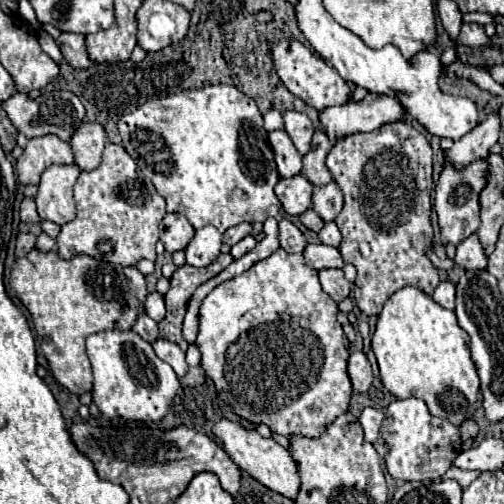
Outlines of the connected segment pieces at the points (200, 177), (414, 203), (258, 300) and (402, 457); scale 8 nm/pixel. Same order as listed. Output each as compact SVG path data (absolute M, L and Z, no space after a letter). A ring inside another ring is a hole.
M215 84L201 90L183 90L165 98L147 100L133 114L125 114L119 120L119 132L123 138L123 148L165 198L167 212L179 212L187 216L193 228L211 224L219 232L225 232L227 228L241 222L253 224L277 216L281 202L273 188L279 182L279 172L273 160L273 150L267 142L263 116L257 110L253 98L245 96L235 86Z
M405 120L383 124L373 132L359 132L343 136L335 142L327 154L327 168L333 174L333 180L345 194L345 206L335 218L343 240L339 252L343 262L349 262L357 268L355 280L355 302L365 316L379 316L385 300L403 286L417 286L425 294L433 294L439 284L439 272L427 258L427 250L433 246L433 226L431 226L431 146L427 138L415 130ZM367 242L369 252L361 250L361 244Z
M283 248L275 250L269 258L259 260L257 264L253 264L249 270L245 270L243 274L221 282L203 302L199 308L199 334L195 340L195 346L201 352L201 366L205 370L205 374L215 382L215 388L219 390L219 396L233 408L233 412L241 418L245 418L251 424L267 424L271 428L271 432L277 432L285 438L293 438L293 436L305 436L305 438L317 438L319 434L323 434L323 430L339 416L345 414L351 402L351 378L347 374L347 358L349 358L349 340L341 328L341 324L337 322L337 302L333 298L329 298L329 294L323 294L323 288L319 286L319 278L317 278L317 270L309 268L303 260L303 254L287 254Z
M419 398L393 400L387 406L385 420L381 424L381 442L389 444L389 452L385 454L385 464L387 472L395 480L441 478L461 452L459 428L443 418L431 416L425 402Z

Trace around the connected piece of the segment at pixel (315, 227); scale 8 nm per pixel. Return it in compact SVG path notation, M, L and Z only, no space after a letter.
M307 210L307 212L303 212L301 216L299 216L299 220L301 220L301 224L303 226L307 226L309 230L313 230L313 232L319 232L321 228L323 228L323 220L319 218L319 214L315 212L315 210Z

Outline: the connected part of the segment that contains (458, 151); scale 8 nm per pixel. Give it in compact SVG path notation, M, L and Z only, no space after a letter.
M495 110L473 130L469 130L463 138L459 138L459 142L455 142L453 148L447 152L447 158L455 168L463 168L477 158L487 158L489 150L499 140L499 132L501 132L501 120L499 112Z

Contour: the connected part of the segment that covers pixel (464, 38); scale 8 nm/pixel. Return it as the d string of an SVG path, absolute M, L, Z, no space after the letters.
M463 24L457 42L463 46L483 46L483 44L489 44L489 38L483 32L481 24Z

